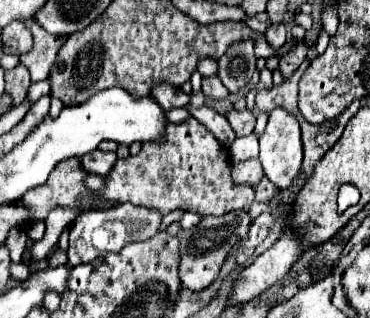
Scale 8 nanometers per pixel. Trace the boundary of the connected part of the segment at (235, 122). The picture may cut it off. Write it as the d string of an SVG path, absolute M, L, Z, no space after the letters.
M232 109L226 119L230 121L236 137L246 137L254 131L254 123L256 123L256 117L250 113L250 111L236 111Z

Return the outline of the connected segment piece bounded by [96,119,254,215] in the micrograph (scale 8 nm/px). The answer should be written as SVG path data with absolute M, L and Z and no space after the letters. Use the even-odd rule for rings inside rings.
M188 119L182 123L170 123L168 125L168 141L164 145L142 145L140 153L136 157L118 159L112 173L108 175L108 185L104 191L100 191L96 197L104 197L106 201L118 201L118 203L132 203L132 205L144 205L160 209L162 213L170 213L174 209L186 209L196 211L202 215L224 215L234 209L248 211L254 201L254 187L250 185L236 185L230 179L230 153L224 145L218 143L218 139L196 119Z

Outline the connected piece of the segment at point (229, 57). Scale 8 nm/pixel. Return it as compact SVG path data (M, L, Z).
M242 41L228 49L224 57L218 59L218 77L230 93L236 93L244 87L256 71L256 57L252 49L252 41Z

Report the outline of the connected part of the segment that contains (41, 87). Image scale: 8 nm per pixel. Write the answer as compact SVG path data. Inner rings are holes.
M48 80L31 83L28 88L28 96L31 101L31 105L37 101L40 97L50 93L50 84Z

